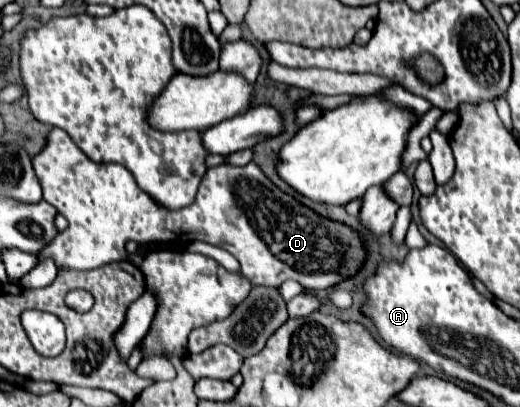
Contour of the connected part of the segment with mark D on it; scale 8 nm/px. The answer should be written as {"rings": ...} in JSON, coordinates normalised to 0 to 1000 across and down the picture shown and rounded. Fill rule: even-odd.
{"rings":[[[102,317],[94,327],[90,361],[71,386],[63,386],[63,420],[83,459],[83,489],[110,509],[110,518],[133,538],[129,568],[113,572],[106,592],[75,622],[75,646],[87,636],[102,636],[113,666],[187,661],[206,646],[237,641],[244,631],[240,617],[244,592],[344,597],[344,602],[360,602],[367,592],[394,592],[440,617],[463,646],[463,666],[483,690],[483,700],[537,705],[544,690],[563,686],[579,695],[587,710],[625,715],[637,700],[683,676],[683,666],[694,656],[702,636],[702,607],[683,568],[675,568],[667,553],[606,528],[598,514],[575,504],[560,479],[540,474],[502,425],[502,415],[490,400],[479,400],[471,410],[421,405],[398,415],[398,425],[387,440],[375,499],[344,518],[317,518],[313,509],[306,509],[279,469],[263,459],[256,430],[237,405],[221,400],[187,405],[183,396],[167,391],[167,381],[156,381],[156,366],[121,317]]]}

